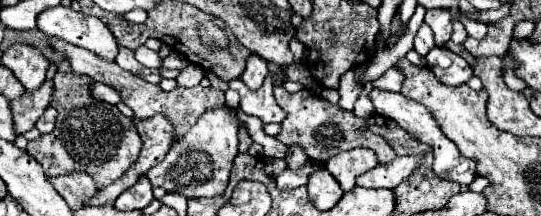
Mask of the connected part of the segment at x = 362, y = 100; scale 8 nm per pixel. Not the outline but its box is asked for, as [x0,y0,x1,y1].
[353,82,375,118]

